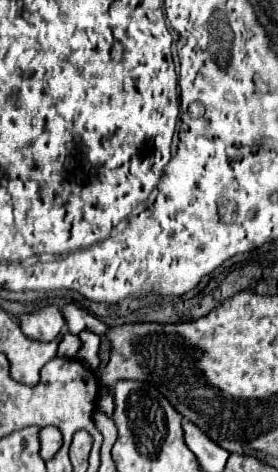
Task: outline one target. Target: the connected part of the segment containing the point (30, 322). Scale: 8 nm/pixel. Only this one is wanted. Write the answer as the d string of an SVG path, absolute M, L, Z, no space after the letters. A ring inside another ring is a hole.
M41 306L29 314L21 314L19 324L23 334L45 342L59 338L61 330L65 328L65 320L57 306Z

